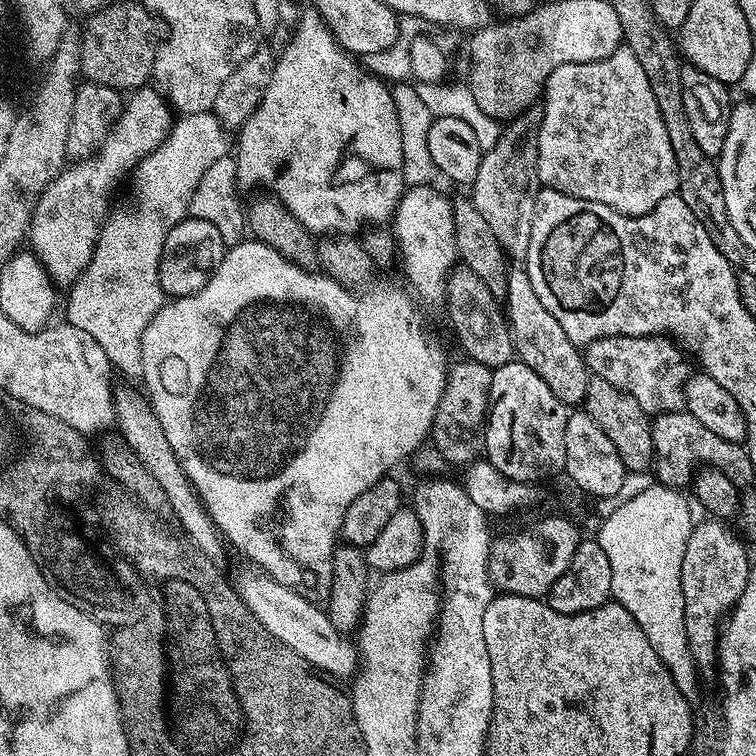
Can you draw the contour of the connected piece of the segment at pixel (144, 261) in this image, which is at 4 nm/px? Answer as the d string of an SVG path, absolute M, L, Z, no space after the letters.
M199 112L198 114L183 114L173 123L172 129L168 132L168 137L164 139L150 154L146 154L140 159L134 171L131 173L132 179L132 205L129 208L120 208L111 213L105 219L104 225L100 227L100 237L96 239L94 246L94 254L90 258L90 262L86 266L86 270L82 270L82 274L72 283L72 287L67 289L68 296L68 316L67 323L78 326L78 330L86 330L86 334L90 334L90 338L94 338L94 342L98 342L98 346L102 346L102 350L106 350L106 358L112 363L113 369L117 373L125 372L128 376L143 377L144 367L142 366L142 334L146 334L146 326L150 326L150 322L154 318L154 314L158 314L158 310L166 303L166 297L162 286L160 285L160 259L162 258L162 250L166 242L166 234L170 234L170 230L174 230L174 226L178 226L178 222L189 219L189 208L191 199L194 197L194 190L198 187L198 182L202 179L206 170L217 162L223 156L229 155L230 140L228 144L229 129L222 126L220 119L216 117L215 112Z

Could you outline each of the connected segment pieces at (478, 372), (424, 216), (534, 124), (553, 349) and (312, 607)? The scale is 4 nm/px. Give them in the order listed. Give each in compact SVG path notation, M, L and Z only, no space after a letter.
M467 358L453 363L448 369L448 381L442 390L438 410L430 433L431 443L442 459L451 464L467 466L481 459L484 450L484 422L490 407L490 386L493 369Z
M418 185L409 187L400 197L394 217L394 233L398 245L399 263L404 263L408 280L420 292L441 291L449 272L457 263L452 200L444 197L436 186Z
M531 106L518 113L501 127L500 137L491 141L492 148L480 157L476 180L470 186L470 198L482 218L486 218L494 238L513 261L520 262L527 257L530 246L530 226L534 222L536 193L542 185L536 173L538 162L538 130L542 122L543 107Z
M512 267L507 269L508 281L504 287L502 304L506 309L515 359L530 366L530 370L534 370L534 374L538 374L538 378L542 378L542 382L546 382L546 386L554 390L554 398L569 406L583 405L584 387L588 385L590 373L581 349L570 342L570 338L566 338L566 330L558 326L558 318L554 318L554 314L550 314L550 310L542 306L542 301L538 299L538 293L534 291L528 277L527 267Z
M255 567L248 569L234 580L236 593L242 598L250 614L275 640L285 644L294 654L298 654L307 664L319 670L325 677L355 677L358 671L358 648L339 632L328 617L327 611L319 603L302 598L290 586L282 586L273 576Z

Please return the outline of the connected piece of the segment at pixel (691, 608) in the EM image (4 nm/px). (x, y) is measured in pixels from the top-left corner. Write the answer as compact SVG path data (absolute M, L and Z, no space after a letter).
M704 518L697 528L695 525L689 531L682 554L680 590L684 599L684 630L692 661L700 670L704 670L707 664L717 663L718 629L722 617L744 592L750 571L749 549L745 541L728 527L723 520Z

